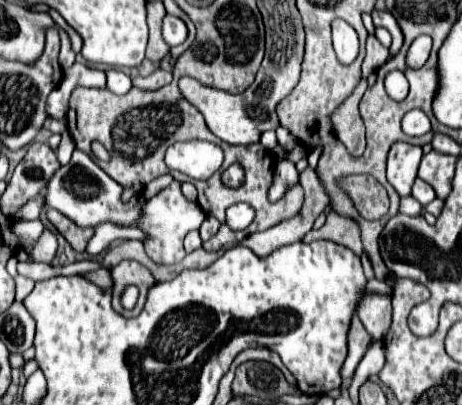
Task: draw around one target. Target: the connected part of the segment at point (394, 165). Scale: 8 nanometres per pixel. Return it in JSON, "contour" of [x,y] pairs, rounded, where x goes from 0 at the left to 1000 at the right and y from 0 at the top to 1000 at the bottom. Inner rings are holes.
{"contour":[[[853,353],[840,378],[840,447],[861,481],[887,481],[900,422],[913,393],[913,363],[887,353]]]}

